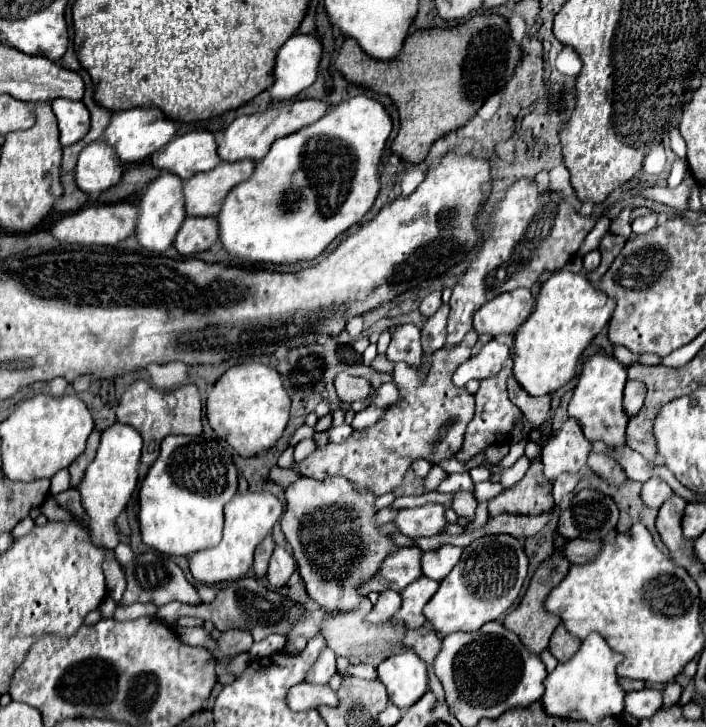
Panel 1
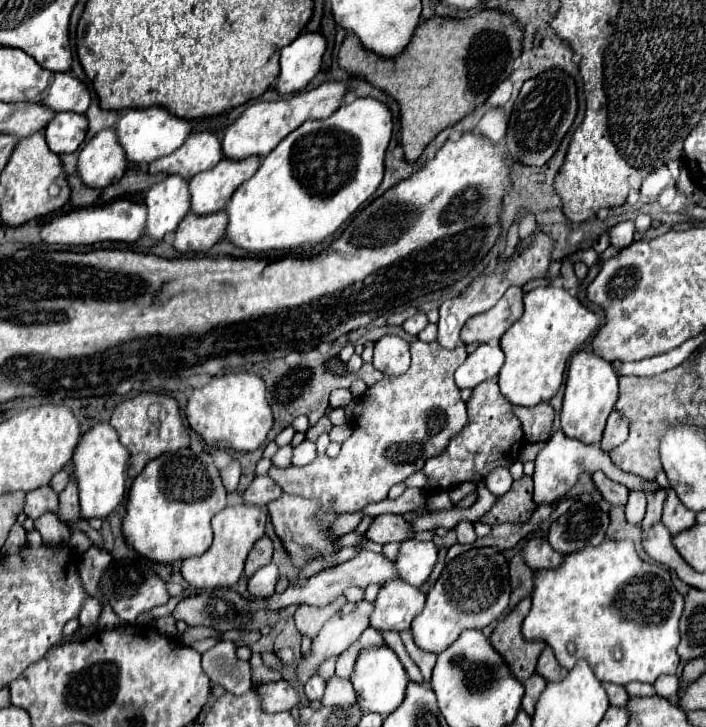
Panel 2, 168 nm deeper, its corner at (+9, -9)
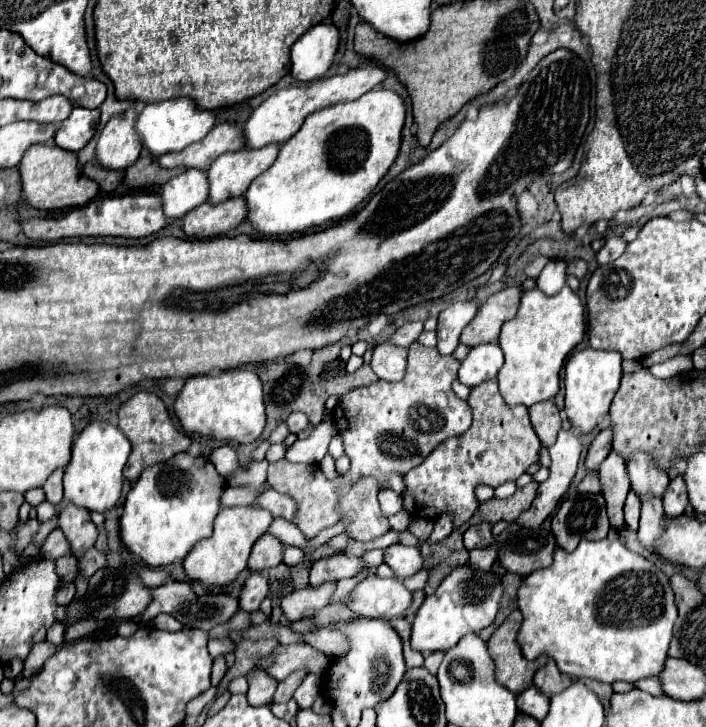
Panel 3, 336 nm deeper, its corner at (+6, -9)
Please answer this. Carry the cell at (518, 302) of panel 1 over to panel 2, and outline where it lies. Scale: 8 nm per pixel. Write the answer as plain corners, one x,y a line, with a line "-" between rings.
513,286
505,292
505,296
487,312
469,318
469,322
461,330
461,340
465,344
471,342
489,342
499,340
513,322
517,322
523,314
523,290

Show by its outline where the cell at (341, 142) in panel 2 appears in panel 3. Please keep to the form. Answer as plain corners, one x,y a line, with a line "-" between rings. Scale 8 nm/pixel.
382,86
372,88
364,96
352,102
338,102
310,114
298,134
280,146
276,162
260,174
248,188
248,220
250,224
266,236
296,234
308,228
320,228
328,222
336,222
350,214
382,180
388,168
394,164
400,152
402,128
406,120
406,104
400,94
386,90

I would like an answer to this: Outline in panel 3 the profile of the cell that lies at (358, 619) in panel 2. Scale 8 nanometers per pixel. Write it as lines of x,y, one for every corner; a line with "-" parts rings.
298,670
298,672
290,674
286,680
282,680
282,682
278,684
278,690
276,690
272,702
288,702
288,700
292,698
292,692
298,688
298,684
302,682
302,678
304,678
306,674
308,674
306,670

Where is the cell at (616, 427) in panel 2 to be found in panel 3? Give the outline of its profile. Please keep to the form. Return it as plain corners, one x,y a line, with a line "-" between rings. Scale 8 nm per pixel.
600,430
598,436
594,438
594,442
588,448
588,456
586,456
586,468
588,470
598,470
598,466
604,462
604,458
608,456
608,452
612,450
612,430

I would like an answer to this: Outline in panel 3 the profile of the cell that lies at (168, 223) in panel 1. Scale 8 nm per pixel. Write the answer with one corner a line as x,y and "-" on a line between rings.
188,168
162,186
164,214
168,218
182,218
196,206
208,200
208,176
204,170

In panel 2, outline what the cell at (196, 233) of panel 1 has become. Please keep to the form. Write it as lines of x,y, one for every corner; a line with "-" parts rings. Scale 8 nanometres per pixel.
223,210
207,216
197,216
189,212
175,230
173,248
185,256
207,254
213,248
213,244
217,244
223,238
225,226
227,214

